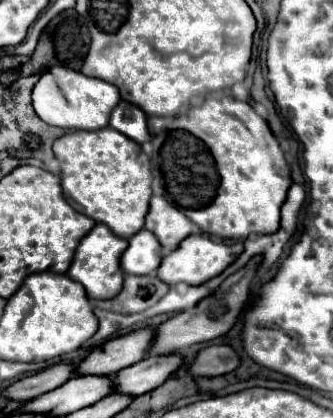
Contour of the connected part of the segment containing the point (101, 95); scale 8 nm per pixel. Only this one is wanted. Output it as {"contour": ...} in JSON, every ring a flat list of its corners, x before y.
{"contour":[[62,64,52,66,48,72,44,72,32,90,32,106,38,118,50,126,68,128,68,130,106,128,110,114,118,102,120,102,120,94,116,86,98,78,88,78,82,72,70,70]]}

